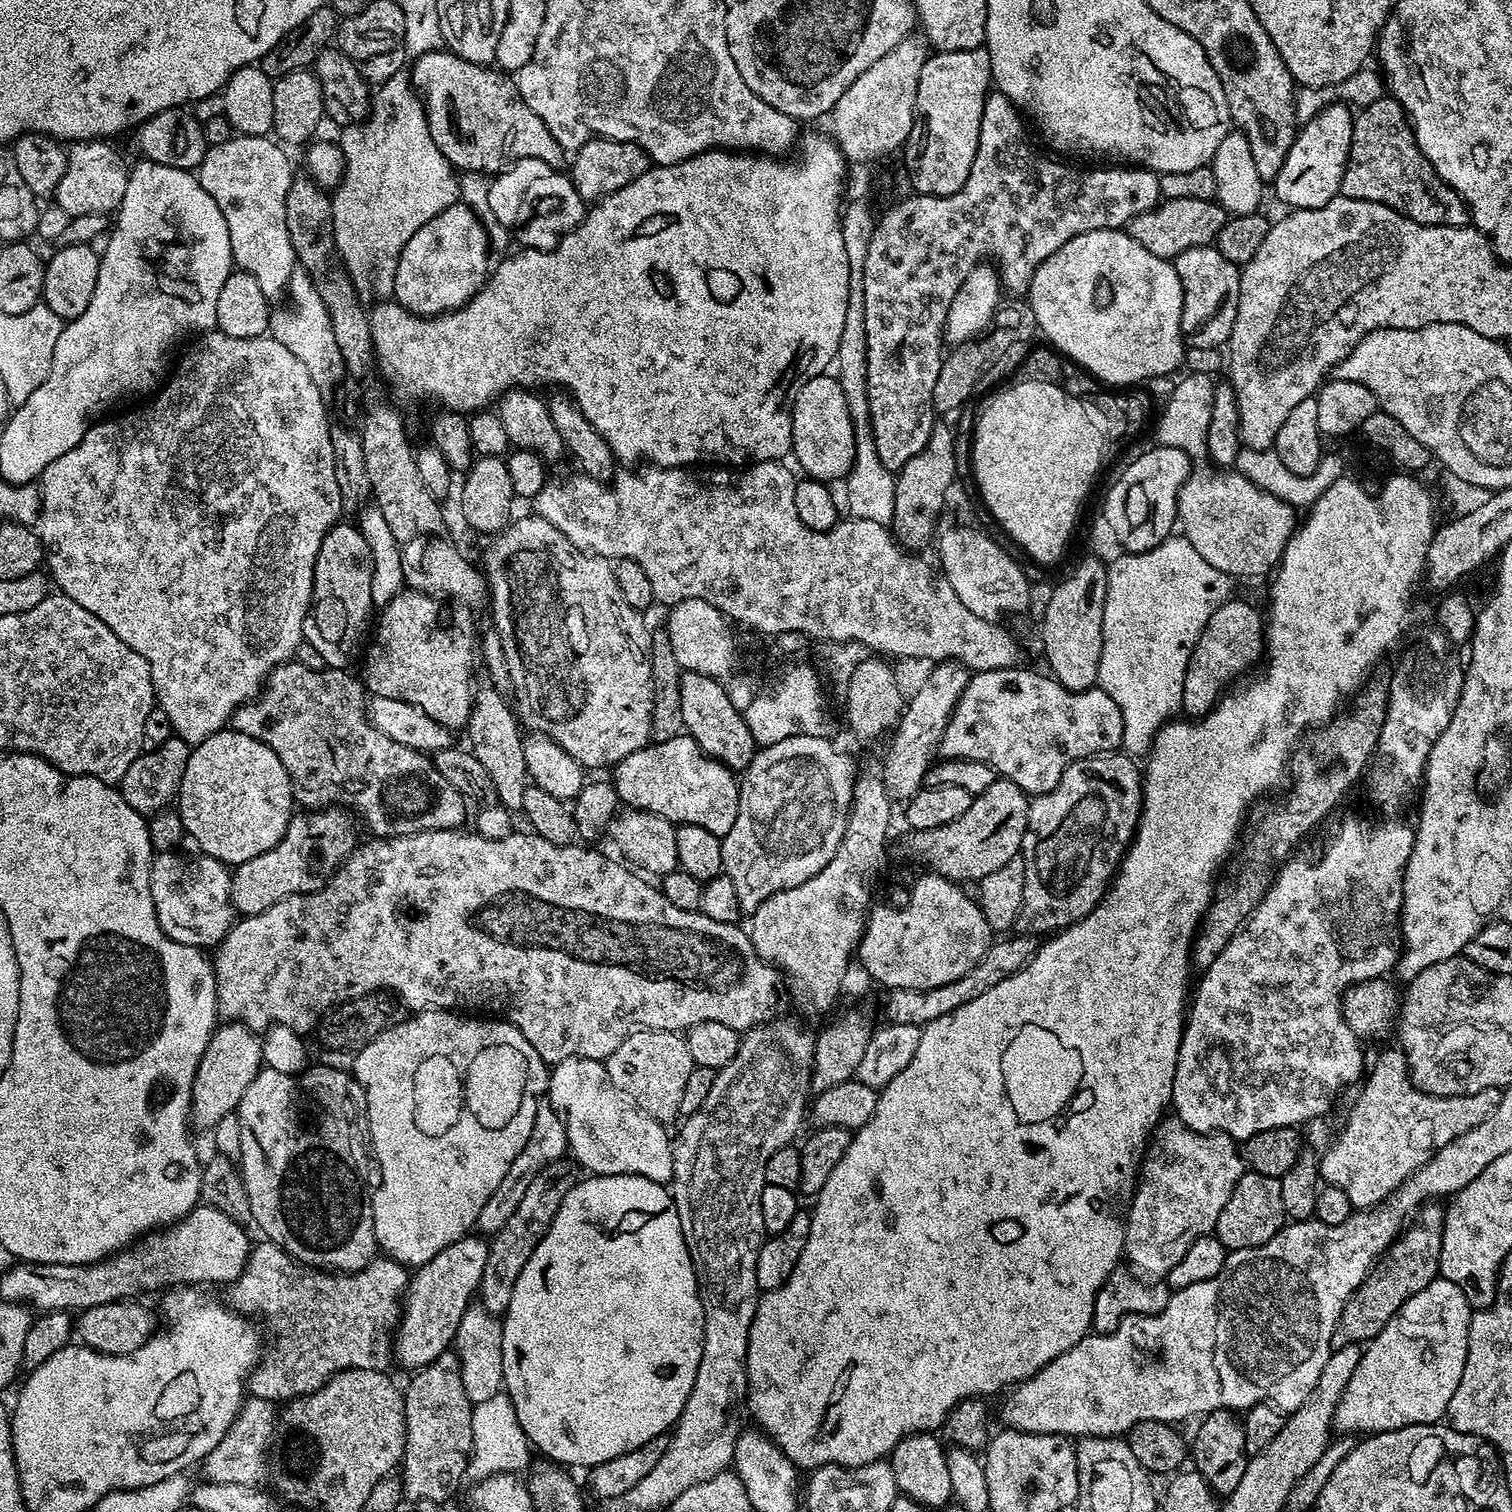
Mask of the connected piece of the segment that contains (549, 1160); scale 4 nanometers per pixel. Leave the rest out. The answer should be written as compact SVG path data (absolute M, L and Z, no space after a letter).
M541 1102L534 1118L534 1130L530 1134L526 1146L522 1146L518 1158L514 1158L514 1162L510 1162L510 1170L506 1170L506 1178L502 1178L498 1190L494 1190L494 1194L490 1194L490 1202L486 1202L486 1206L482 1206L482 1214L478 1214L476 1219L476 1228L484 1234L495 1234L498 1230L502 1230L502 1226L506 1226L510 1214L514 1214L518 1202L522 1202L530 1182L534 1182L534 1178L538 1178L538 1174L546 1166L550 1166L556 1160L565 1159L568 1151L568 1135L564 1119L552 1109L551 1104Z

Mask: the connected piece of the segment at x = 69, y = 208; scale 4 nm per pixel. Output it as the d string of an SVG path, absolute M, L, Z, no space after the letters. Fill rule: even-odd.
M103 139L81 140L67 149L66 172L56 187L54 204L66 210L68 217L99 212L112 214L123 204L130 168L124 165L123 158L108 144L111 143Z

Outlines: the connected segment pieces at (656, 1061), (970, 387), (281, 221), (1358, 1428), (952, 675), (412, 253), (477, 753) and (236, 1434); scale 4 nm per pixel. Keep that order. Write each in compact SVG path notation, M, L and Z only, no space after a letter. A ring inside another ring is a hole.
M637 1030L627 1036L607 1058L610 1082L619 1092L624 1093L645 1116L669 1122L680 1116L682 1090L690 1078L693 1062L684 1036L674 1032L650 1032Z
M1027 302L1017 304L1020 304L1017 308L1001 307L994 317L995 327L987 334L981 334L975 340L966 341L965 344L955 345L945 355L938 374L938 382L934 382L932 407L937 413L958 411L967 400L974 399L979 392L992 387L995 389L1001 382L1007 381L1007 376L1015 368L1017 371L1023 365L1034 347L1032 339L1038 336L1038 329L1032 307Z
M236 134L222 145L209 147L206 158L198 169L200 184L206 194L210 194L214 202L218 202L218 210L222 210L222 218L226 218L233 263L241 271L256 278L262 292L270 300L276 300L276 297L287 291L289 279L298 264L285 220L286 193L292 185L294 171L292 172L292 164L283 150L286 151L271 137Z
M1437 1278L1426 1286L1426 1290L1418 1290L1418 1294L1407 1300L1398 1314L1394 1314L1394 1318L1390 1318L1390 1322L1386 1322L1380 1333L1361 1351L1354 1375L1334 1410L1333 1429L1340 1434L1371 1434L1443 1421L1448 1415L1450 1398L1454 1398L1454 1390L1458 1390L1462 1369L1466 1367L1473 1311L1466 1294L1449 1280Z
M941 660L920 684L920 689L907 701L906 707L894 729L892 745L884 756L884 787L893 797L910 798L920 791L924 776L937 755L940 739L950 722L962 690L966 690L969 669L957 660Z
M454 203L422 225L402 247L391 295L416 316L455 312L484 287L490 275L488 252L490 243L483 220L465 203Z
M492 683L483 684L481 688L479 685L475 689L472 697L472 709L466 725L467 747L474 754L474 758L478 758L482 766L486 766L486 774L490 774L490 780L494 782L496 800L509 810L519 810L522 806L522 797L530 783L524 753L526 736L513 705L505 697L500 696Z
M249 1395L230 1430L226 1430L222 1441L205 1456L202 1462L203 1477L214 1482L234 1482L238 1486L263 1489L270 1480L270 1445L274 1440L277 1419L278 1408L275 1403Z

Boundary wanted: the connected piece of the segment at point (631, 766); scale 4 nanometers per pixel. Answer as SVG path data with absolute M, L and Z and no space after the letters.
M687 734L669 740L649 742L643 748L634 750L634 754L614 765L610 779L616 786L616 794L621 805L652 812L655 816L666 818L677 826L682 824L702 826L702 830L710 830L710 834L722 838L730 830L730 826L734 826L734 818L738 818L740 786L733 769L707 756L698 746L698 742L694 742L694 738Z

